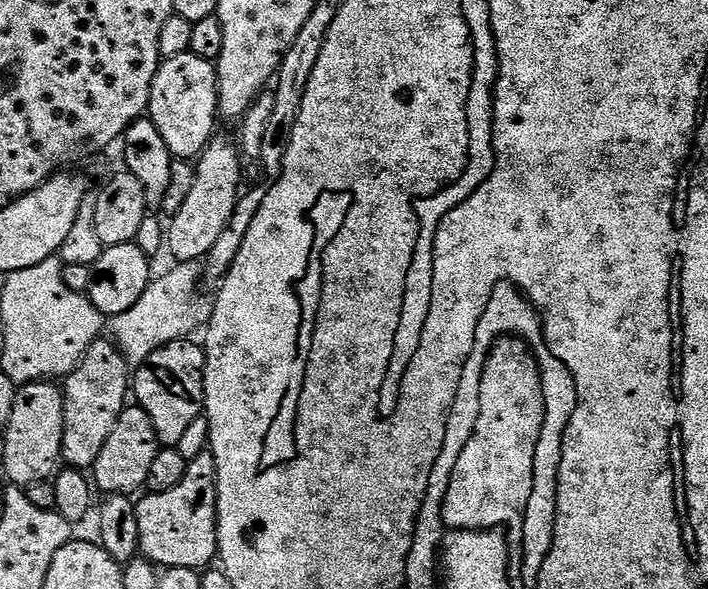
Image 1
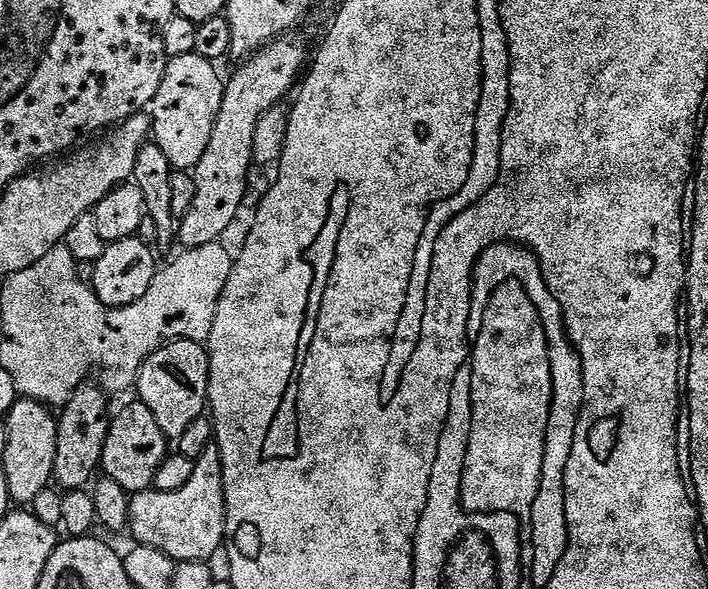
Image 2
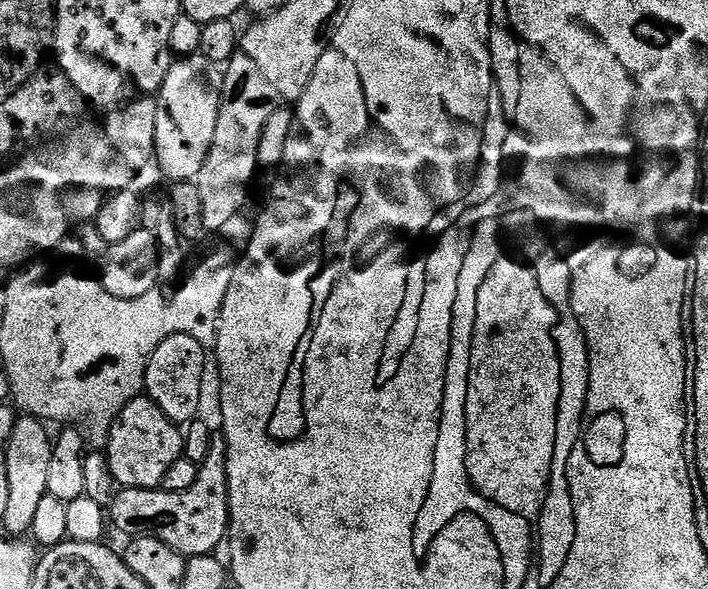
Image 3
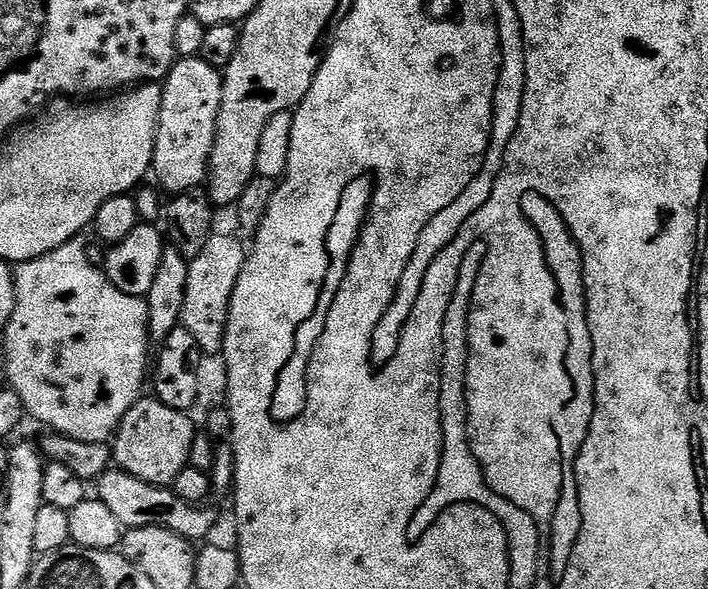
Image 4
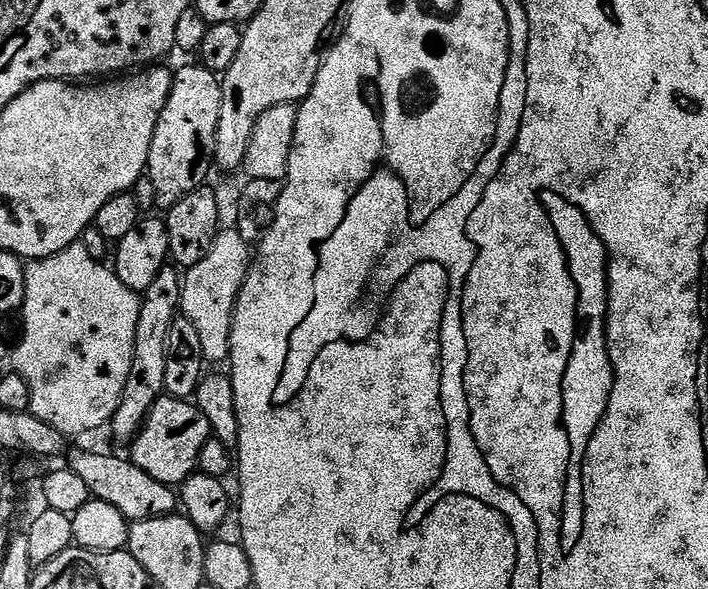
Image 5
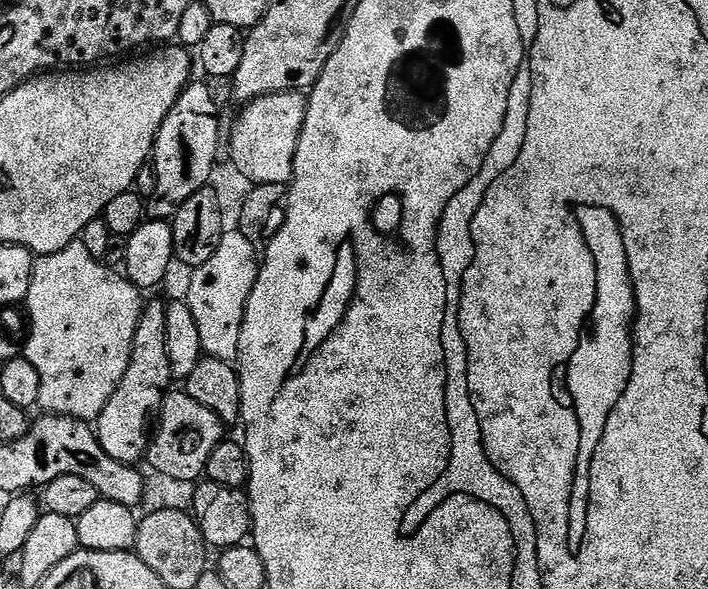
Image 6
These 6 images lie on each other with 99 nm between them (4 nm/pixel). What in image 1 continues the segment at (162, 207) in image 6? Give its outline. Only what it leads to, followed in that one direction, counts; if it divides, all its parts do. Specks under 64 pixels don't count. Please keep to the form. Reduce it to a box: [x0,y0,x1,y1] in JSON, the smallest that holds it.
[147,52,220,161]

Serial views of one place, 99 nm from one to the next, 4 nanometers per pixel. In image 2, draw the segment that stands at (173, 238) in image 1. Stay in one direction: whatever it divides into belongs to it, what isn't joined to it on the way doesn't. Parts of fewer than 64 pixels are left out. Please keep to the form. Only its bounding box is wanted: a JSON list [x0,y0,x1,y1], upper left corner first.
[178,34,310,248]

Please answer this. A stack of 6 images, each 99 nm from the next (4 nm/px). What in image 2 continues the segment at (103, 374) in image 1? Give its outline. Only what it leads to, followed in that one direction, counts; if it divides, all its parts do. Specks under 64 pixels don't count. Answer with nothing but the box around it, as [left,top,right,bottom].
[52,382,110,493]

